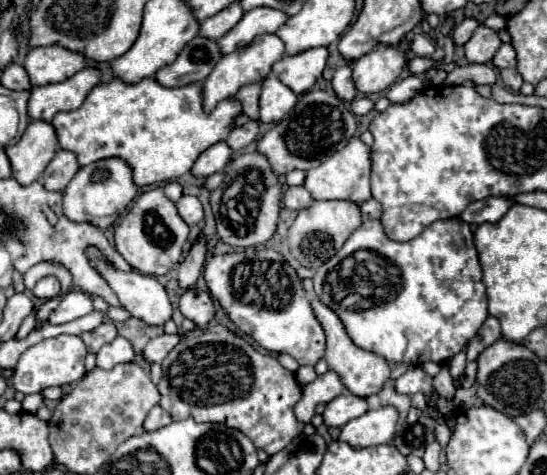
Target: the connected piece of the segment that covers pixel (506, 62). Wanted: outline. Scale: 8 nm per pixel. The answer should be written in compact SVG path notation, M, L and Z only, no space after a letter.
M501 44L501 48L495 52L493 56L493 66L497 68L515 68L517 58L515 58L515 50L511 44Z

